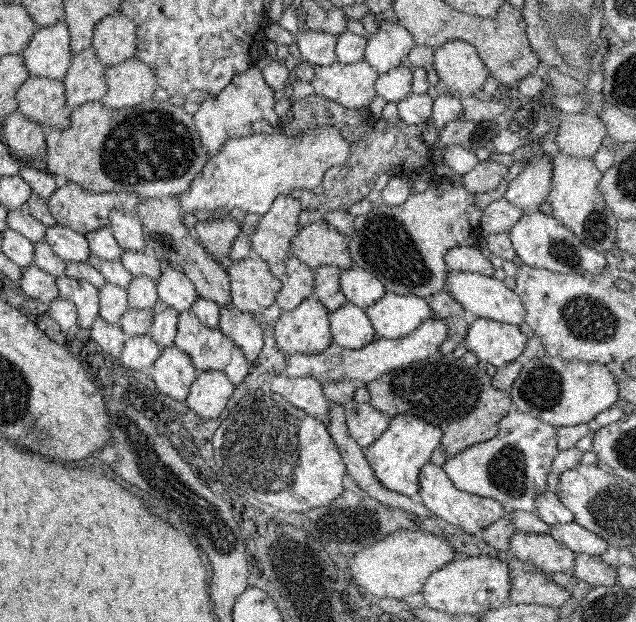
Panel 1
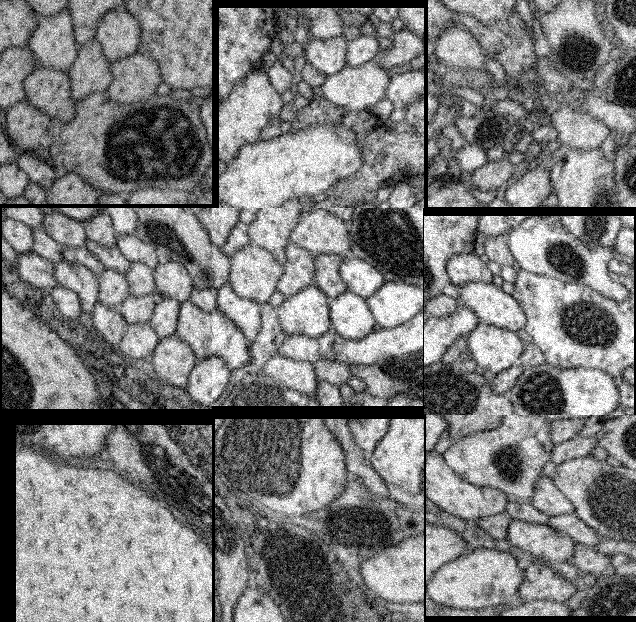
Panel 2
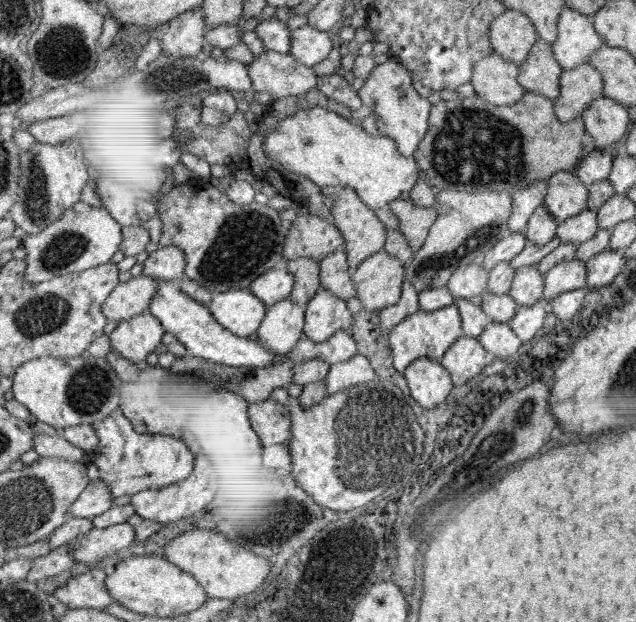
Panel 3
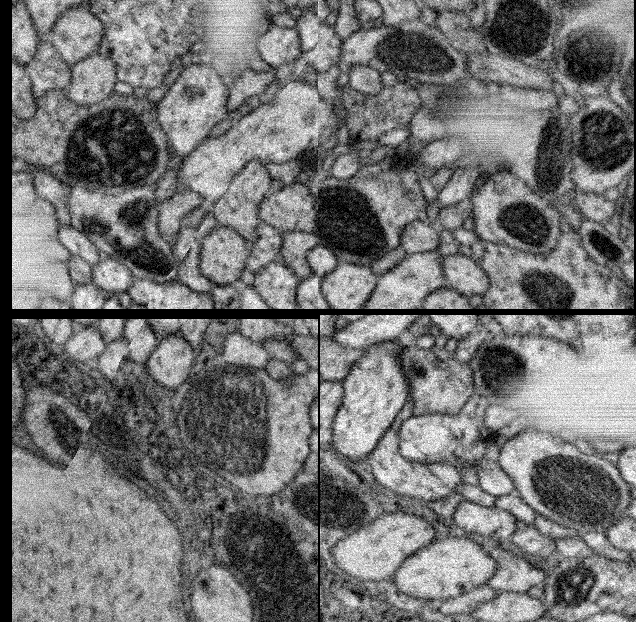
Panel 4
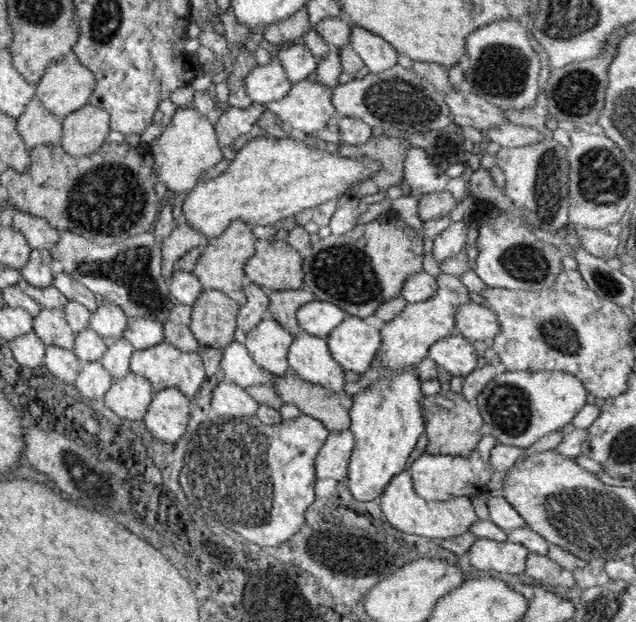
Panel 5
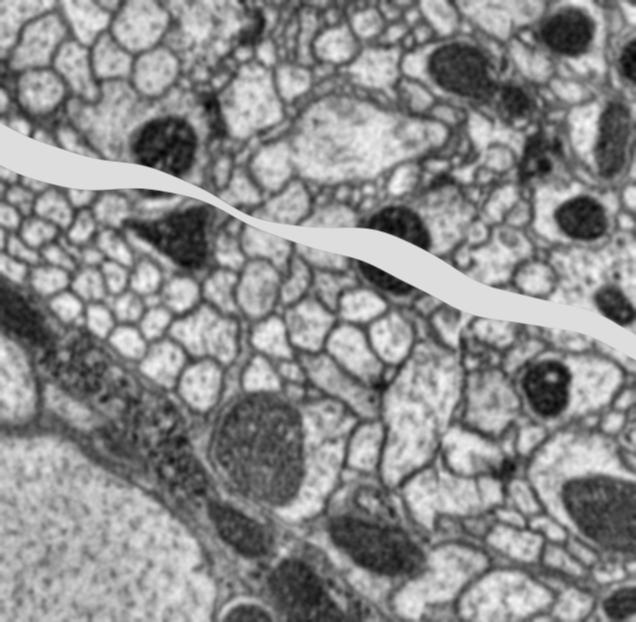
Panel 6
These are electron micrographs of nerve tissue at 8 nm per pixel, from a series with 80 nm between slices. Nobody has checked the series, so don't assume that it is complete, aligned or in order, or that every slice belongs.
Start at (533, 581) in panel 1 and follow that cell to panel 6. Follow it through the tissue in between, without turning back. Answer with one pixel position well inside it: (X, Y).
(573, 604)

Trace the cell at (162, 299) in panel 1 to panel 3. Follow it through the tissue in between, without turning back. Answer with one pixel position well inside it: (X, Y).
(468, 280)

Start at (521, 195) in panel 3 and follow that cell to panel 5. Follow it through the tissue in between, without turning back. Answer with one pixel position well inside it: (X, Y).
(40, 235)

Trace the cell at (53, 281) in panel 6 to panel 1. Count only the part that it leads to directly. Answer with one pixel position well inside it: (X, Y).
(85, 296)

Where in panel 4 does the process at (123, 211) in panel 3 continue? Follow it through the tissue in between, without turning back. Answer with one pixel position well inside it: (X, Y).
(461, 186)

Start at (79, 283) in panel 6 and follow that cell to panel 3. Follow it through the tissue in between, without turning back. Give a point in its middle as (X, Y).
(527, 286)

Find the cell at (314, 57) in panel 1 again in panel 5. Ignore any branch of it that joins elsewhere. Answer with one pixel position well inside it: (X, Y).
(267, 84)

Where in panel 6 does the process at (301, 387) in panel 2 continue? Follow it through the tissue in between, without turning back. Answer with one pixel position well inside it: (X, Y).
(259, 375)

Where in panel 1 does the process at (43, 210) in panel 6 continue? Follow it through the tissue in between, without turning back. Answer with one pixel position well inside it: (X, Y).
(83, 211)

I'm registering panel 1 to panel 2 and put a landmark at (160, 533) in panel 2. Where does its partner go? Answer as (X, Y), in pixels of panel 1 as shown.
(145, 523)

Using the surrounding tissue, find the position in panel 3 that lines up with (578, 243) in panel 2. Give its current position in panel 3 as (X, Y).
(55, 235)

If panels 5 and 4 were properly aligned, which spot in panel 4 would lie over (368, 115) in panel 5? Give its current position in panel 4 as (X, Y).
(380, 61)

